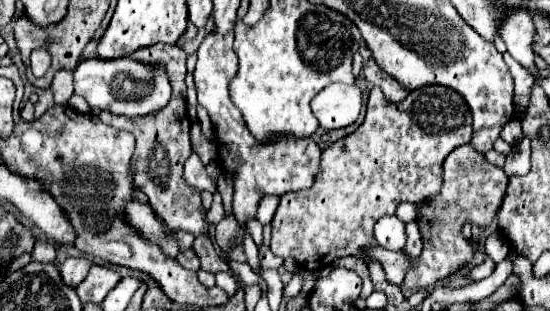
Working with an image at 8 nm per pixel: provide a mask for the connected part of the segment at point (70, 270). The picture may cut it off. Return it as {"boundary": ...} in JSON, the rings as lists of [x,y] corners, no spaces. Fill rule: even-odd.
{"boundary":[[[78,256],[78,258],[68,258],[66,262],[58,264],[58,268],[60,268],[60,276],[62,276],[64,284],[76,288],[86,278],[88,270],[92,268],[92,262]]]}

